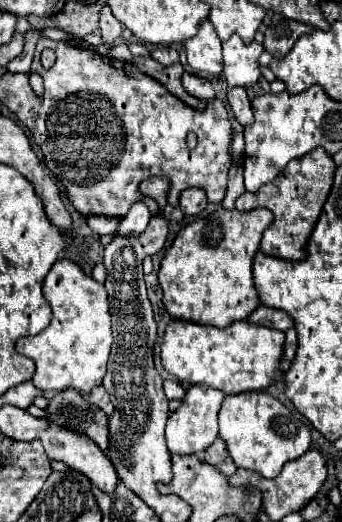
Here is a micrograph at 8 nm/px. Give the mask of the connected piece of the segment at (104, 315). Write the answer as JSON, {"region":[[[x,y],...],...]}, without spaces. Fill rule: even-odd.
{"region":[[[60,259],[52,265],[44,279],[44,297],[52,307],[50,325],[34,335],[16,341],[16,351],[28,355],[36,363],[32,383],[42,391],[62,391],[74,387],[82,395],[102,383],[112,347],[110,305],[106,289],[86,275],[74,261]]]}

